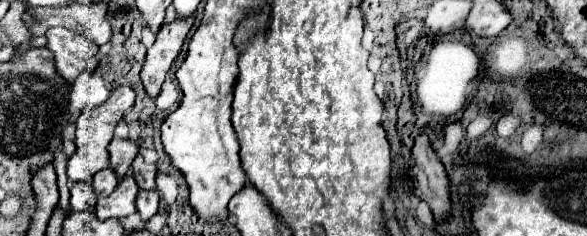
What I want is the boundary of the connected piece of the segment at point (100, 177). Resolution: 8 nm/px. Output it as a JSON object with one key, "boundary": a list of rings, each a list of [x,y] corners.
{"boundary":[[[106,168],[106,170],[96,172],[94,178],[92,178],[92,182],[94,182],[94,190],[96,190],[96,194],[98,194],[98,188],[100,188],[100,198],[104,198],[104,196],[112,194],[112,190],[116,188],[116,184],[118,184],[118,176],[116,176],[110,168]]]}

